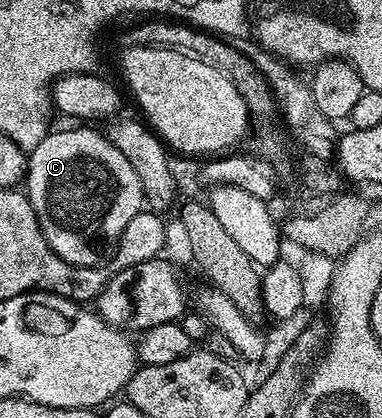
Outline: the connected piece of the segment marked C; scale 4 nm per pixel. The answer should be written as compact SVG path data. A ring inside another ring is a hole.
M94 128L55 129L47 133L40 144L29 151L24 179L24 189L36 212L44 240L48 240L52 252L56 252L60 260L73 266L103 265L124 228L128 228L132 216L144 209L142 181L136 168L128 164L128 156L111 144L105 133L98 131L97 134L90 129Z

